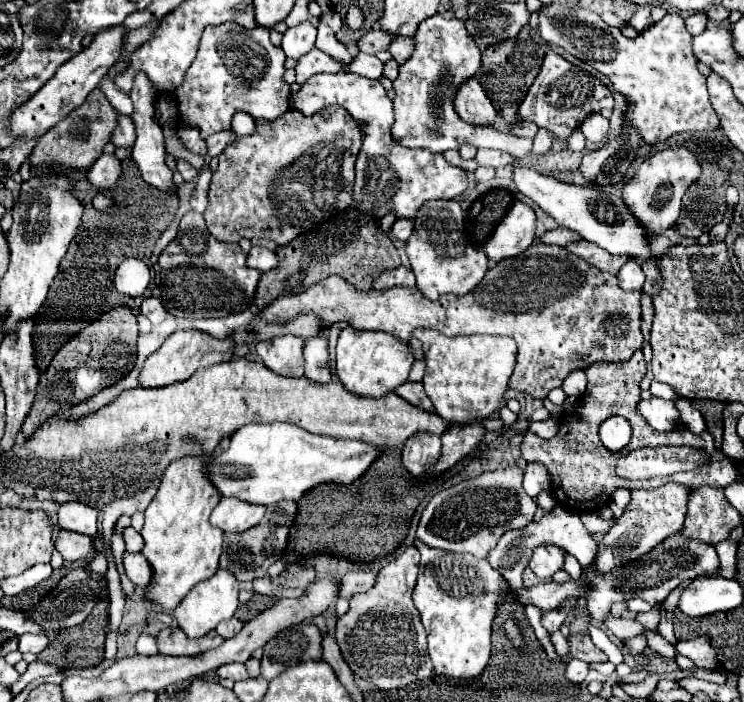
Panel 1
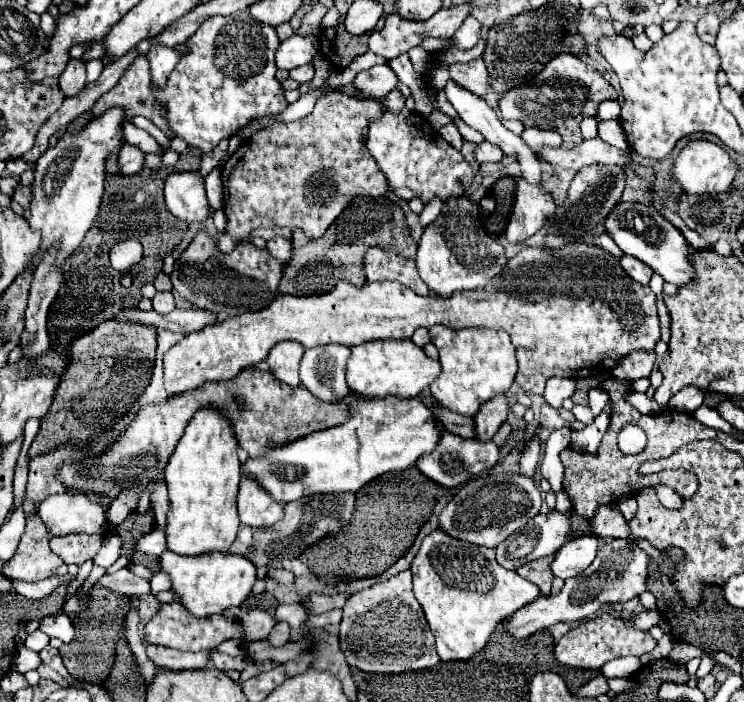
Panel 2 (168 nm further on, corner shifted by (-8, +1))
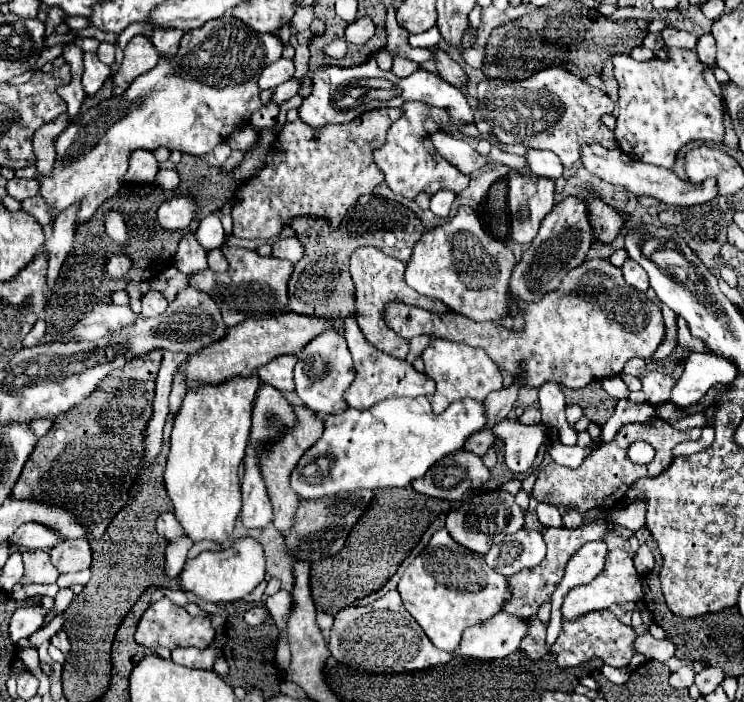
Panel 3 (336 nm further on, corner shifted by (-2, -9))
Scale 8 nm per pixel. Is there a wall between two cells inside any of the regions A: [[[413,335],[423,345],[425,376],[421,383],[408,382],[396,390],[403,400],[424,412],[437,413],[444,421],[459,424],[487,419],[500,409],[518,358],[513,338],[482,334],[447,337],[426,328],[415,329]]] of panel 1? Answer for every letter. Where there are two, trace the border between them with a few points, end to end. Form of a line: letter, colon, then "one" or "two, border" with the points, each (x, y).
A: two, border (422, 382), (423, 391), (431, 401), (434, 412)

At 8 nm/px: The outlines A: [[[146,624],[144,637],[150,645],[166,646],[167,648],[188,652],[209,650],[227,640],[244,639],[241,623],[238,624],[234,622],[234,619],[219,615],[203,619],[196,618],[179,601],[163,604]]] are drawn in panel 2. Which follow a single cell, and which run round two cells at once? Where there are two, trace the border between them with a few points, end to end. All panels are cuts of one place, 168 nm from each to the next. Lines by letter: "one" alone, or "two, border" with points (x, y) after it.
A: one

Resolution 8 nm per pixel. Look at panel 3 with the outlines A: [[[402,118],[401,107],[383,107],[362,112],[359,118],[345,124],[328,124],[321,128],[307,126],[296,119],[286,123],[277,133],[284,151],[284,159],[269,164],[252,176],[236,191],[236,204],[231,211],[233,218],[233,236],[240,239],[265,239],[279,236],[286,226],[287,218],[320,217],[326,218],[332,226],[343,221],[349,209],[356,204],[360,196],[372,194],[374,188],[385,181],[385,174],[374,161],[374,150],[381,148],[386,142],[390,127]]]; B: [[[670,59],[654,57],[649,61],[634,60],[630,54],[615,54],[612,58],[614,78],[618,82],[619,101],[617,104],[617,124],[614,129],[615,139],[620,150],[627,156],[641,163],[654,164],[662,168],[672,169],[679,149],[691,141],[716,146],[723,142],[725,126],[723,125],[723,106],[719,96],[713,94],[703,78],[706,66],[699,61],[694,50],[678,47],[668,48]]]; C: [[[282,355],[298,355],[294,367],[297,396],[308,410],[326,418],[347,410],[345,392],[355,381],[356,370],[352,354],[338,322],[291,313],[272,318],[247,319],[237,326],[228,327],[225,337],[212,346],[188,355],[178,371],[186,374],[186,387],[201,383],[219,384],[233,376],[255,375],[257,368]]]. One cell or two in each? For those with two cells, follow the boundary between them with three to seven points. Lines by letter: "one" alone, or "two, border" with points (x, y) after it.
A: one
B: one
C: two, border (337, 326), (328, 327), (318, 336), (315, 336), (298, 354)

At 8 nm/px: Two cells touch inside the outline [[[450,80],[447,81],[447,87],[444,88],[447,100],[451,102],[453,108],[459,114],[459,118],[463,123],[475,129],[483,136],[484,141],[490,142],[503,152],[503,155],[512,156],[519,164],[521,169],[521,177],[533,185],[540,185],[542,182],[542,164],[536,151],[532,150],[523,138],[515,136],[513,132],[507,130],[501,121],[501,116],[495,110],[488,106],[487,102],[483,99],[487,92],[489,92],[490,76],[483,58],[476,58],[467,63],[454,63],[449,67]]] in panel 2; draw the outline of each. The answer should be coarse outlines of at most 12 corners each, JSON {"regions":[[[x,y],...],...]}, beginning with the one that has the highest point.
{"regions":[[[483,58],[449,67],[450,79],[485,98],[490,76]],[[455,81],[444,88],[463,123],[542,182],[542,164],[523,138],[507,130],[483,97]]]}

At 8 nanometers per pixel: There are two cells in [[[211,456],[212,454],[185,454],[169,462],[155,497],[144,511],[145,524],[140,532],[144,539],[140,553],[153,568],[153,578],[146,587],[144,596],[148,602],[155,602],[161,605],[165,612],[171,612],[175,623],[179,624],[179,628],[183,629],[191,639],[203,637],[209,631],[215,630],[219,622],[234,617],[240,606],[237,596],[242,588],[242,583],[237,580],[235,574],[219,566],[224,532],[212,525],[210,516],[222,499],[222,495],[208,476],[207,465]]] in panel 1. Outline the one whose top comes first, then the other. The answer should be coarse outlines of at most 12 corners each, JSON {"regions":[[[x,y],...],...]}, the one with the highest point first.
{"regions":[[[185,454],[144,511],[145,598],[172,612],[220,568],[222,499]],[[218,568],[171,612],[191,639],[234,617],[242,583]]]}

